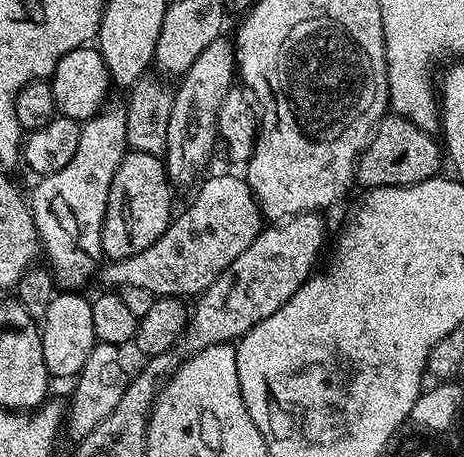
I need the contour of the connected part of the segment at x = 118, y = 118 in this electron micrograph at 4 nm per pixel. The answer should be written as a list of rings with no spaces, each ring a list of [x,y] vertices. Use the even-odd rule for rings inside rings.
[[[108,104],[99,110],[94,117],[82,122],[81,139],[77,142],[77,155],[61,167],[61,171],[40,176],[35,190],[29,193],[31,218],[39,232],[39,243],[42,252],[47,253],[51,276],[55,284],[63,291],[79,291],[98,274],[103,255],[103,220],[109,203],[109,187],[113,183],[113,175],[123,162],[123,156],[129,152],[127,143],[127,111],[122,104]]]

